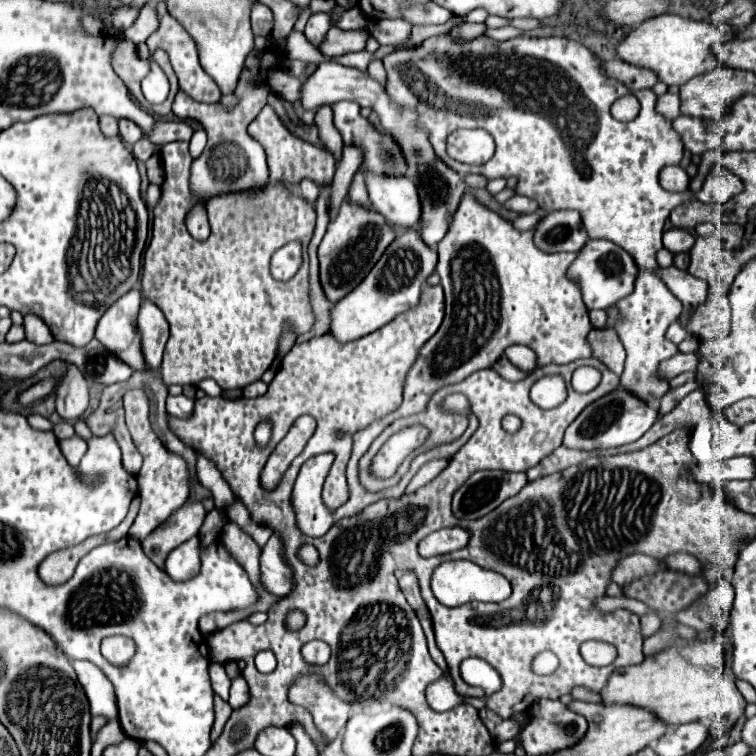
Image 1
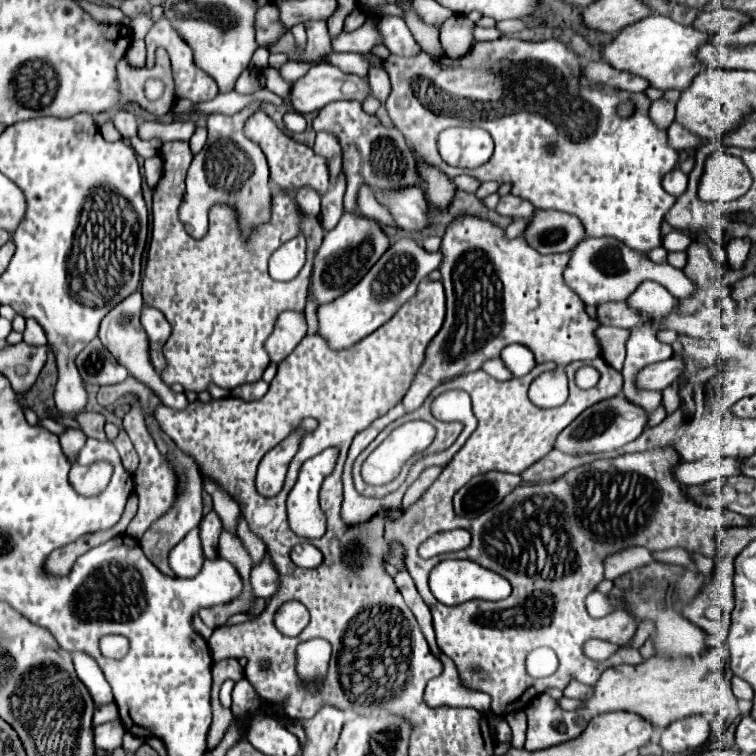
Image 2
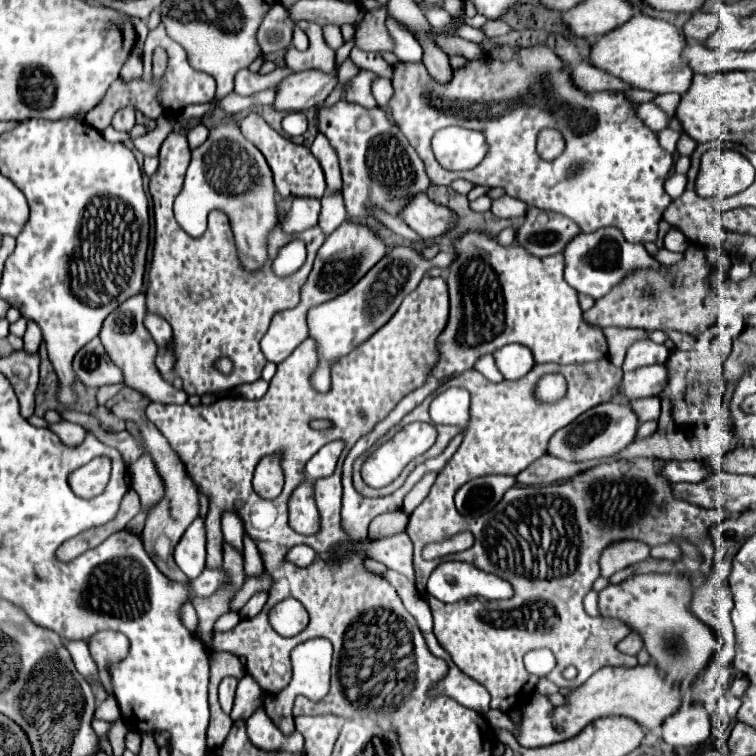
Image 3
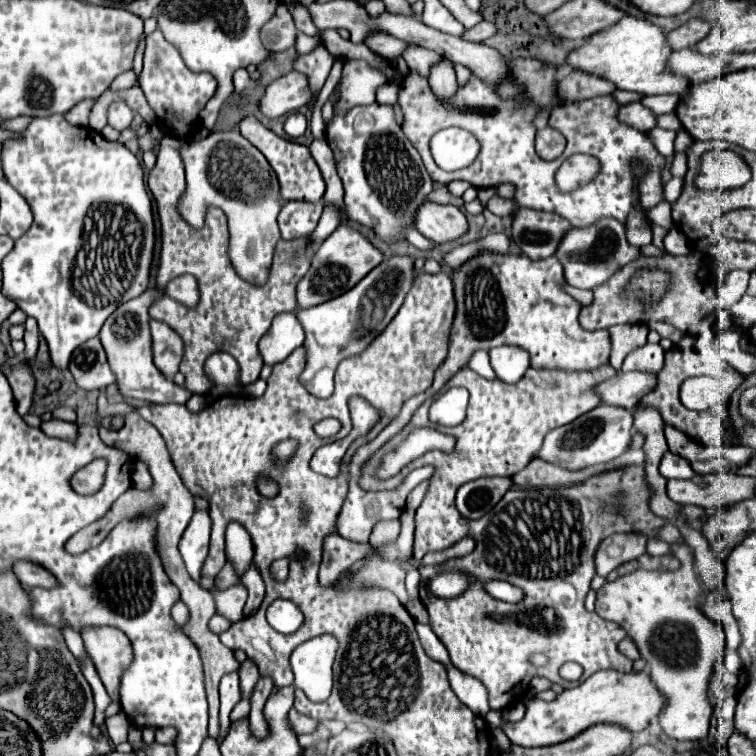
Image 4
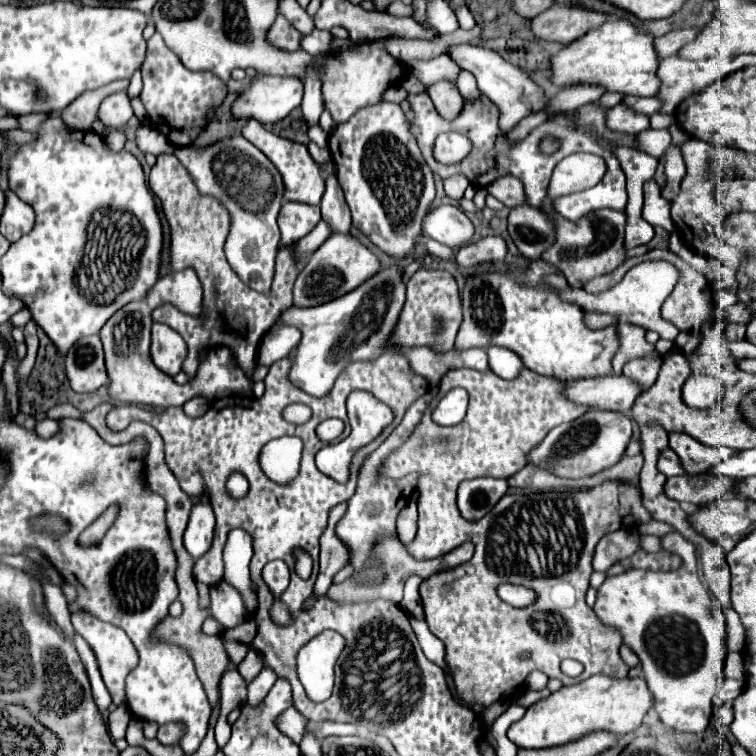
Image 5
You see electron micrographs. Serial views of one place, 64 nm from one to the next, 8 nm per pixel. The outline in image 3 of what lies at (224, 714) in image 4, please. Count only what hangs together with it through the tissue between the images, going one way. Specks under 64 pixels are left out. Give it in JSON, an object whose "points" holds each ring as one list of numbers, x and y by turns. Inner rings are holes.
{"points":[[224,678,222,682,220,682,218,697,219,703,222,704,222,710,228,714,230,712,230,708,232,708,232,702,234,702,234,694,236,694,236,684,238,684,238,680,236,678]]}

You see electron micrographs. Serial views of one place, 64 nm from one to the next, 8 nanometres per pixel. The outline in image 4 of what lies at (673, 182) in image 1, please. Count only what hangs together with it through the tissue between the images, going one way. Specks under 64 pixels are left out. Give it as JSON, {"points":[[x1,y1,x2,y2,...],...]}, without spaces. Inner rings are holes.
{"points":[[672,178,670,182,666,182,666,186,664,186,664,198,668,200,668,202,676,202,676,198,680,196,680,192,682,192,682,180,680,178]]}

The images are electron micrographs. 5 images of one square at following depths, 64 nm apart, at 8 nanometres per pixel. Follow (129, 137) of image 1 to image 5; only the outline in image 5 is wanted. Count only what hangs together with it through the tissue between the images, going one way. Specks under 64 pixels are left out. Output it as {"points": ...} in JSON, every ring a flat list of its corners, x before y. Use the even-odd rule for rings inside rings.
{"points":[[114,92,114,94,106,96,98,110,98,118,106,126,112,126,112,128,126,124,132,116,134,116,134,112,132,112,130,98,126,96,126,92]]}

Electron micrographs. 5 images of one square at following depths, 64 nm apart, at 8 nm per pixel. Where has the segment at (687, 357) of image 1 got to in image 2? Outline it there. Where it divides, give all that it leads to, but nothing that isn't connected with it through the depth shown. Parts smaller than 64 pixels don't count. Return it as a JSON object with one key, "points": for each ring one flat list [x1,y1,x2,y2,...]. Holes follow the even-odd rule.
{"points":[[672,356,672,358,664,360,664,362,656,362,656,364,650,364,650,366,642,368,636,374,634,382,636,382,636,388,662,392,664,388,668,388,682,374,682,370,684,370,682,360]]}

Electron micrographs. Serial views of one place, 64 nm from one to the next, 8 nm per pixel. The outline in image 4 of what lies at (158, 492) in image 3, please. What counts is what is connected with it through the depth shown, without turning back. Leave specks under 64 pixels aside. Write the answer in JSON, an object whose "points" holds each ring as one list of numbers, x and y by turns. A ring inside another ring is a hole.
{"points":[[136,462,134,464,134,474,132,474,132,480,134,480,134,488,140,488,140,490,146,490,152,486,152,478,150,478,150,472,146,468,144,462]]}

